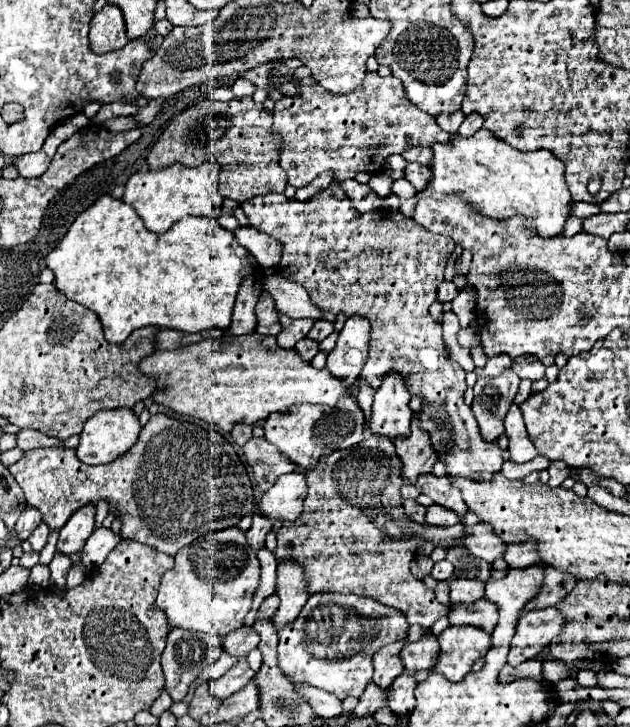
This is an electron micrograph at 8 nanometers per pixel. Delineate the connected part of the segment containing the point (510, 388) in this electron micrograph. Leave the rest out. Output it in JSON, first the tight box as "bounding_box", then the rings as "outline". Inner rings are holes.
{"bounding_box":[472,370,520,442],"outline":[[[506,370],[500,376],[480,378],[474,386],[472,410],[486,442],[498,442],[504,434],[504,416],[514,402],[518,384],[520,378],[512,370]]]}

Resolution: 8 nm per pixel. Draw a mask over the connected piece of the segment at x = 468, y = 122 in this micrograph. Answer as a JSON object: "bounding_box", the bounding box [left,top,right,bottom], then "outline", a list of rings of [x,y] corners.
{"bounding_box":[458,114,482,136],"outline":[[[470,114],[470,116],[466,116],[466,120],[462,122],[462,126],[460,126],[460,130],[458,130],[458,134],[460,136],[472,136],[472,134],[476,134],[480,128],[482,128],[482,118],[480,118],[480,114]]]}

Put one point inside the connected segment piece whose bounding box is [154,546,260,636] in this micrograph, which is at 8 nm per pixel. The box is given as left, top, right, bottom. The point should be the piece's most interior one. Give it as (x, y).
(219, 607)

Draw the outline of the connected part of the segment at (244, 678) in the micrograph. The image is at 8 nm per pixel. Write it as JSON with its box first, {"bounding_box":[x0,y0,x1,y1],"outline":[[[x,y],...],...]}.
{"bounding_box":[210,660,256,700],"outline":[[[238,660],[222,678],[210,682],[210,690],[216,700],[226,700],[234,692],[242,690],[254,678],[254,674],[256,672],[248,666],[246,660]]]}

